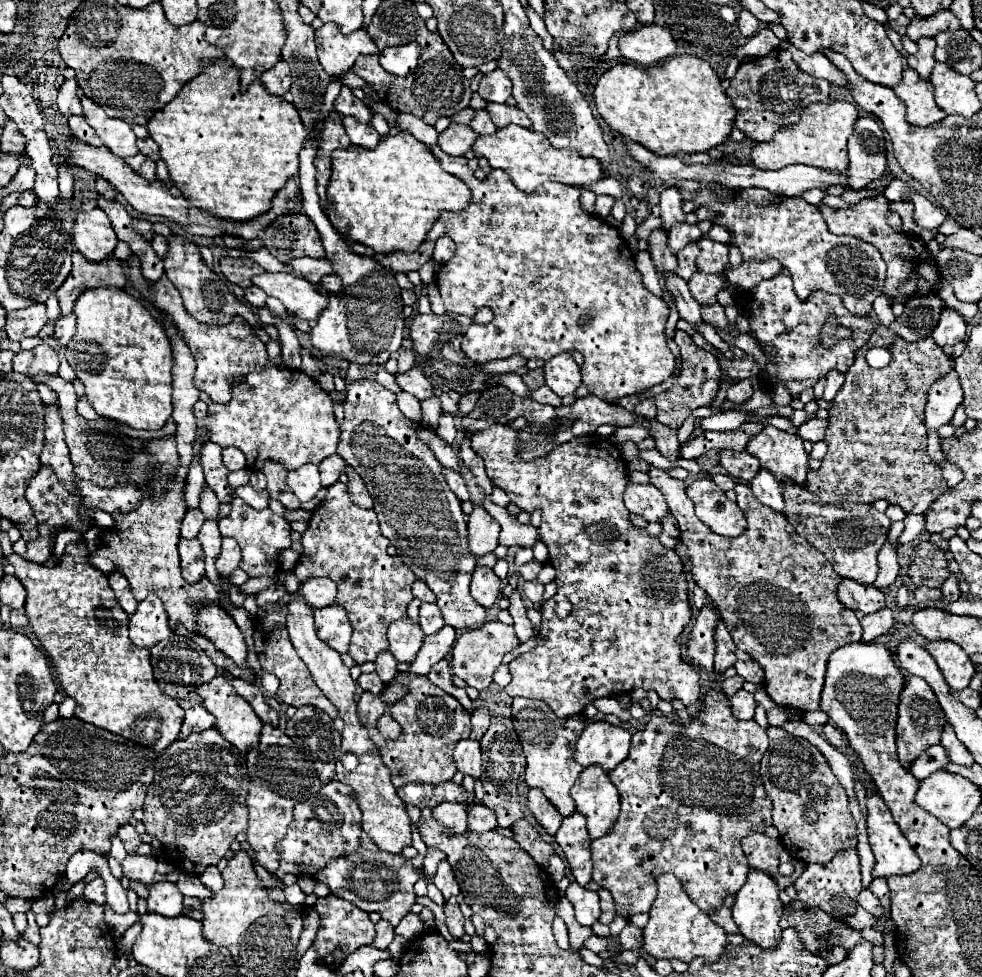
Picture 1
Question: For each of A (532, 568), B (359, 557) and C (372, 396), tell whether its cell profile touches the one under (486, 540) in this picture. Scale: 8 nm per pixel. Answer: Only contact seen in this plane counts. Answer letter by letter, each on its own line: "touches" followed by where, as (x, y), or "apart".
A: apart
B: apart
C: touches (467, 539)

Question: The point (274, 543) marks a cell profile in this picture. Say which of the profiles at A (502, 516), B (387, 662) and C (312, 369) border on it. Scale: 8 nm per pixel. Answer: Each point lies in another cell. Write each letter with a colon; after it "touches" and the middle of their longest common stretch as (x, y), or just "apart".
A: apart
B: apart
C: apart

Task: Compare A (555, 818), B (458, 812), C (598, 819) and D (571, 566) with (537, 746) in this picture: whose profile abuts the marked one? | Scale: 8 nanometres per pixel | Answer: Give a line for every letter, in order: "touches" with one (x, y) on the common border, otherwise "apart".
A: touches (548, 799)
B: apart
C: touches (571, 788)
D: touches (547, 705)

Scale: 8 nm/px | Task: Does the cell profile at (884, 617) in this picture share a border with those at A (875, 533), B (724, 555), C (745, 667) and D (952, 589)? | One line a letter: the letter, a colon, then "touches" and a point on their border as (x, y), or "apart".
A: apart
B: touches (860, 624)
C: apart
D: apart

